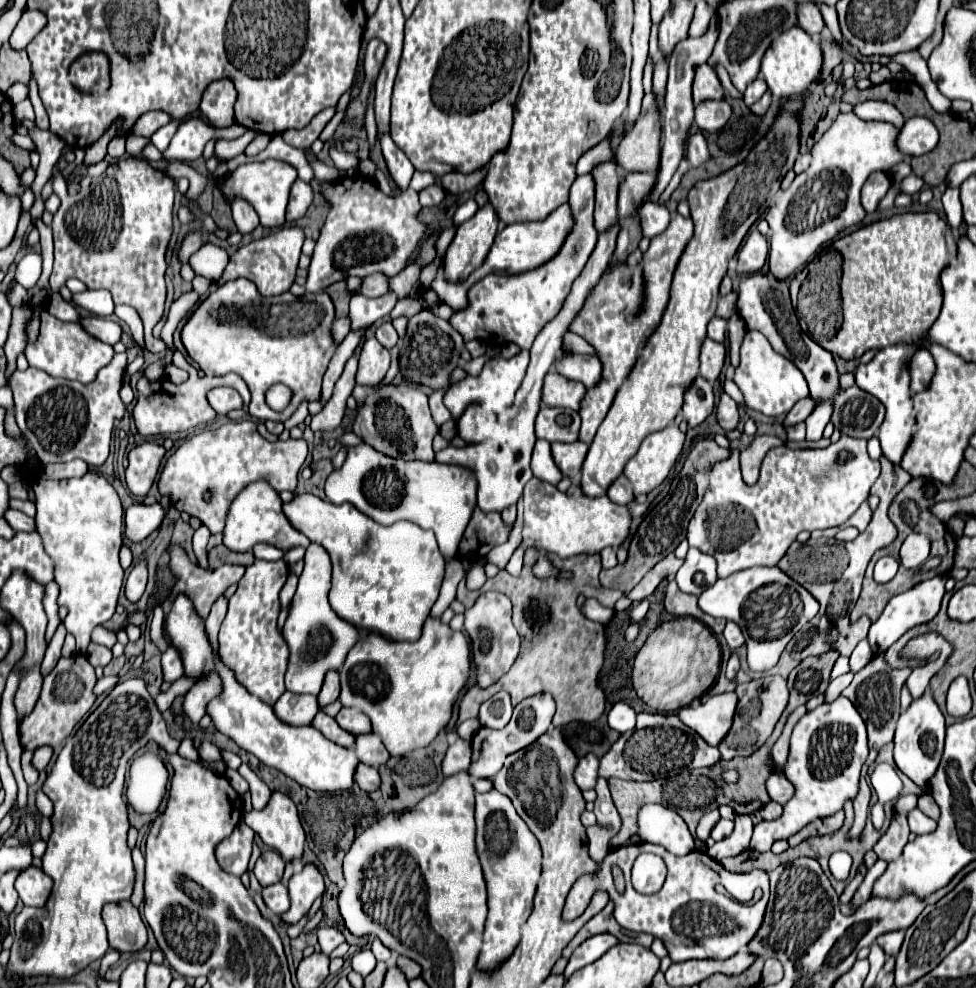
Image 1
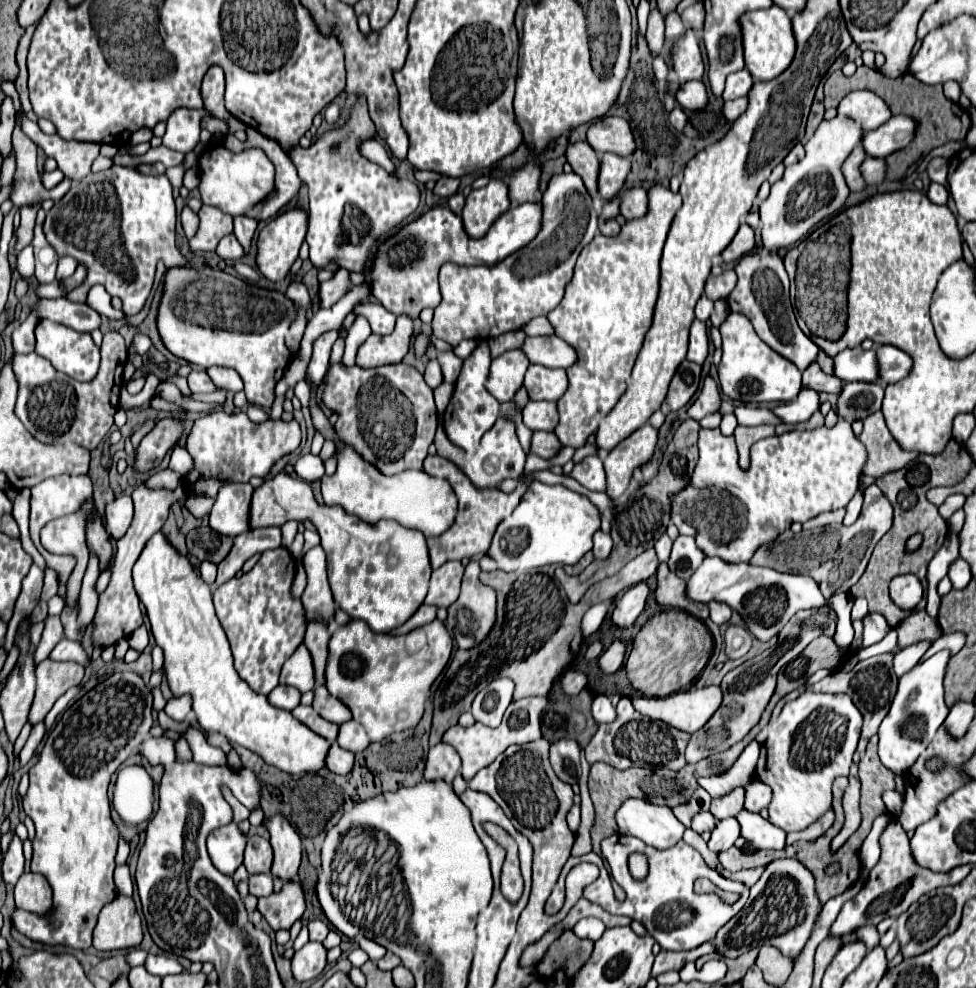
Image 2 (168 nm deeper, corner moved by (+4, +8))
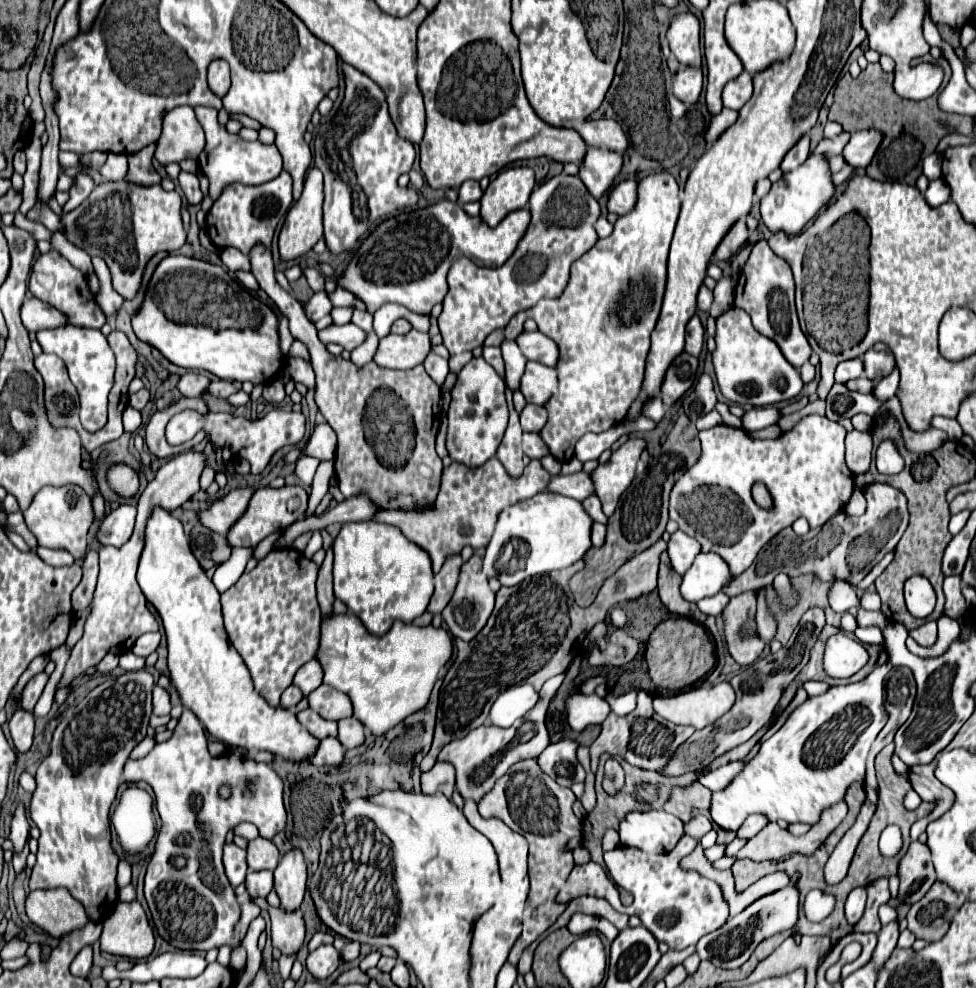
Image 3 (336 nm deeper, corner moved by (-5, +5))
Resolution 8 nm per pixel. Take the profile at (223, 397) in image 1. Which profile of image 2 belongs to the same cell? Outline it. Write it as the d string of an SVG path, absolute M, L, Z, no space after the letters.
M192 369L190 375L188 375L188 387L192 393L210 393L210 391L216 391L216 385L210 381L208 373L204 369L196 371Z

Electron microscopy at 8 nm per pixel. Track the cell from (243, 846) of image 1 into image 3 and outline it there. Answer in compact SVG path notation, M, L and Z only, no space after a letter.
M229 842L223 848L223 864L225 864L225 872L227 878L233 886L239 886L241 882L245 882L247 876L247 852L243 848L239 848L237 844Z

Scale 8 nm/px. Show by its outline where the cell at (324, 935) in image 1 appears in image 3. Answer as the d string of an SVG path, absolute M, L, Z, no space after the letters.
M317 932L317 934L309 940L309 952L313 952L315 948L319 948L321 944L333 944L333 934L331 934L331 932Z

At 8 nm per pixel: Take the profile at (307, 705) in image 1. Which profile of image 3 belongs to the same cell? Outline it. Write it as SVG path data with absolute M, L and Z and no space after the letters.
M289 686L289 688L283 692L283 696L281 696L281 706L283 706L283 708L295 708L301 698L303 698L301 690L299 690L297 686Z

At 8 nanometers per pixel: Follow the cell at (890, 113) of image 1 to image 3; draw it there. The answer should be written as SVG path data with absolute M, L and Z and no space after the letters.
M841 132L839 136L834 139L822 139L812 154L829 154L829 155L837 155L841 154L845 144L849 142L849 138L851 138L851 132Z

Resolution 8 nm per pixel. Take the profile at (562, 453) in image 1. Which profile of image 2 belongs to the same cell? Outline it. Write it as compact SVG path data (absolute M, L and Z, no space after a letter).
M534 431L532 433L532 441L530 441L530 453L542 457L542 459L550 459L554 457L554 453L558 453L560 449L560 441L554 433L550 431Z

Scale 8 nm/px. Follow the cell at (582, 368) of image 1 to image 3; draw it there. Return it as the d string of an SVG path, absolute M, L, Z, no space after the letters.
M521 332L517 344L527 360L541 362L545 366L557 366L559 362L557 344L551 338L547 338L543 332Z

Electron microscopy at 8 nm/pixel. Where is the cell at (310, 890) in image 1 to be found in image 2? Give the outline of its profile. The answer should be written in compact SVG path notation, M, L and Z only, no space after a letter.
M288 881L280 893L258 899L258 911L274 931L290 929L304 913L304 891L300 881Z

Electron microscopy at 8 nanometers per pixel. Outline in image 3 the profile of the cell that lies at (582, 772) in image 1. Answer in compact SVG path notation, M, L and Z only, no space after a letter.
M573 740L549 744L537 760L543 772L547 772L561 786L573 786L575 782L585 780L585 770L577 760L577 742Z

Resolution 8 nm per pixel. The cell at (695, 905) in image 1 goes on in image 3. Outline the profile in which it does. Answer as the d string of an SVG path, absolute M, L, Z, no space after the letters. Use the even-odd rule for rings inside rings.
M683 836L679 844L667 854L647 854L639 848L617 846L605 852L607 870L595 862L575 866L565 886L557 894L557 902L569 902L571 898L583 894L605 898L617 912L639 916L643 926L645 926L645 918L649 918L649 924L653 926L645 926L645 928L659 942L669 944L671 950L683 950L691 944L697 944L699 938L703 938L705 934L721 928L729 918L729 906L723 898L721 886L715 880L709 880L695 870L683 870L679 866L681 858L687 856L691 848L695 848L695 838L691 836ZM617 886L633 894L635 900L631 906L621 904Z

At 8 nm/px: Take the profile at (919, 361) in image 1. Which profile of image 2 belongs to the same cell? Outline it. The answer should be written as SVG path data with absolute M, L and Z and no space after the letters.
M880 345L876 349L878 367L880 367L880 381L882 383L896 383L904 379L912 369L912 359L904 351L894 345Z

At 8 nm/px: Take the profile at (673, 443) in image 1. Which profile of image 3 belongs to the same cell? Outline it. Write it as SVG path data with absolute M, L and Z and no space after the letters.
M629 438L619 450L615 450L607 464L601 464L593 472L595 494L603 502L603 512L611 516L617 508L621 494L631 486L635 478L635 466L641 452L647 448L643 438Z

